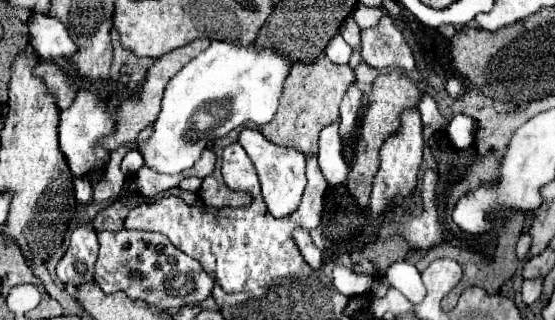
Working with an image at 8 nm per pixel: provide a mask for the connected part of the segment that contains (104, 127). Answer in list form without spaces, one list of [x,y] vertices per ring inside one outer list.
[[[92,88],[78,92],[74,104],[62,112],[60,116],[60,146],[62,146],[62,154],[66,156],[68,168],[72,172],[72,176],[86,176],[90,170],[100,170],[106,168],[110,154],[102,148],[94,148],[96,140],[100,140],[106,134],[114,132],[114,118],[108,112],[106,106],[106,98],[102,98],[98,92],[94,92]]]

